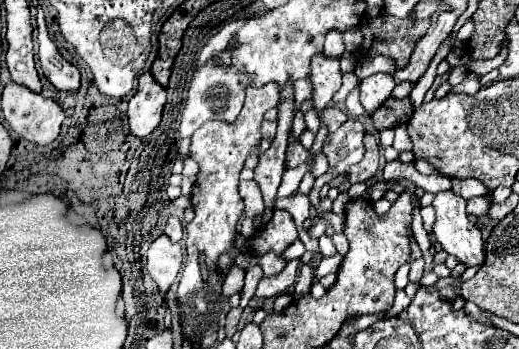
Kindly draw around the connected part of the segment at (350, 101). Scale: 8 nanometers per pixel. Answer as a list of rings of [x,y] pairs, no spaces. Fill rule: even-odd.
[[[353,91],[353,93],[347,97],[345,105],[347,105],[347,109],[349,109],[349,113],[351,113],[353,117],[359,117],[359,115],[365,113],[365,109],[363,109],[361,103],[359,103],[359,93],[357,93],[357,91]]]

